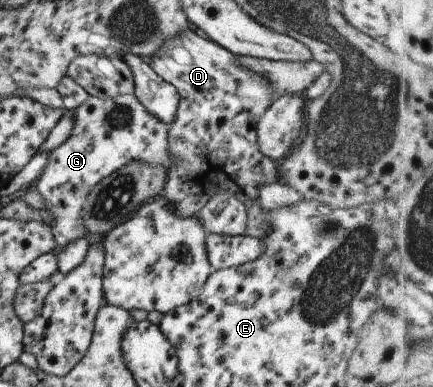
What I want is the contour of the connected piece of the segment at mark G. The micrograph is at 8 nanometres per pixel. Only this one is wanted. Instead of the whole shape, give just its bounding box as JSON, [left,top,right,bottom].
[33,93,173,255]

